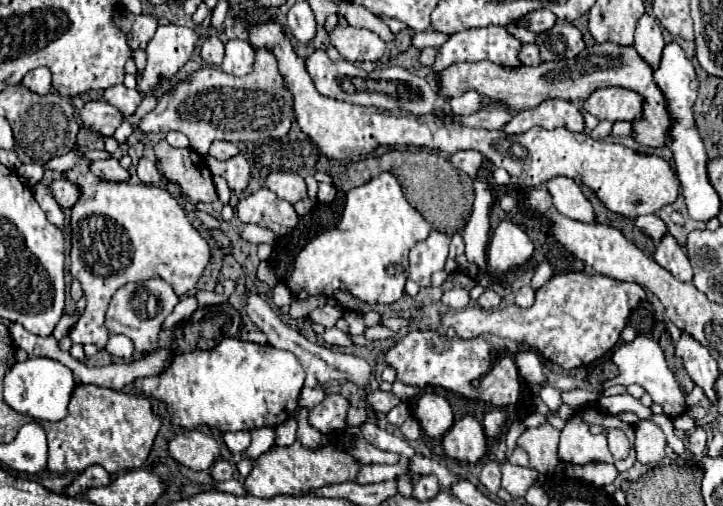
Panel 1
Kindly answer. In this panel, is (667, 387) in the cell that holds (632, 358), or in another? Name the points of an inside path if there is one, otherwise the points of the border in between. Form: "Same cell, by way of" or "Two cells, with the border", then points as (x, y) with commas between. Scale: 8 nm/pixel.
Same cell, by way of (663, 377)

